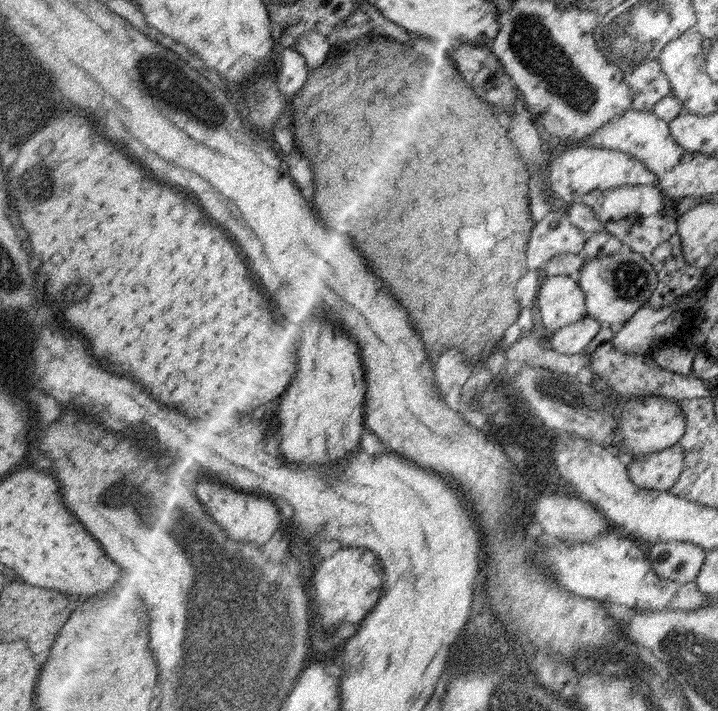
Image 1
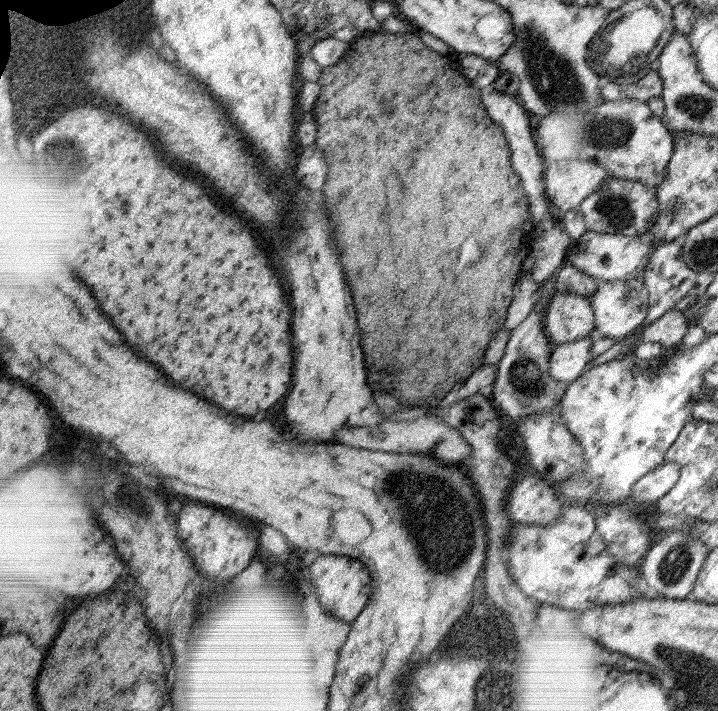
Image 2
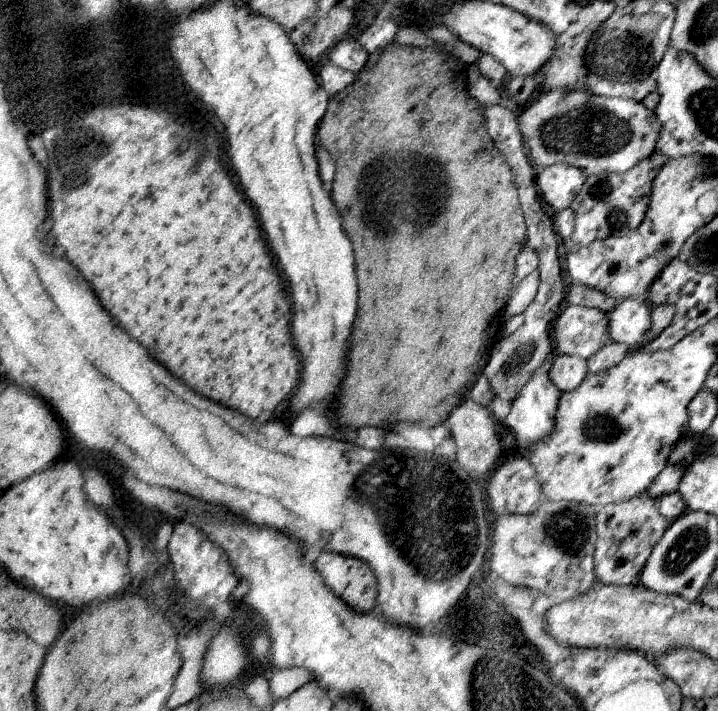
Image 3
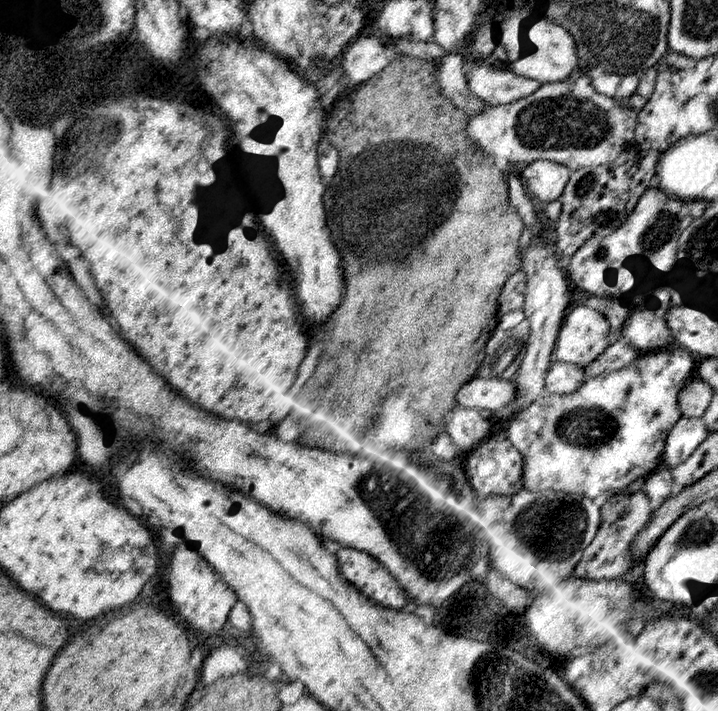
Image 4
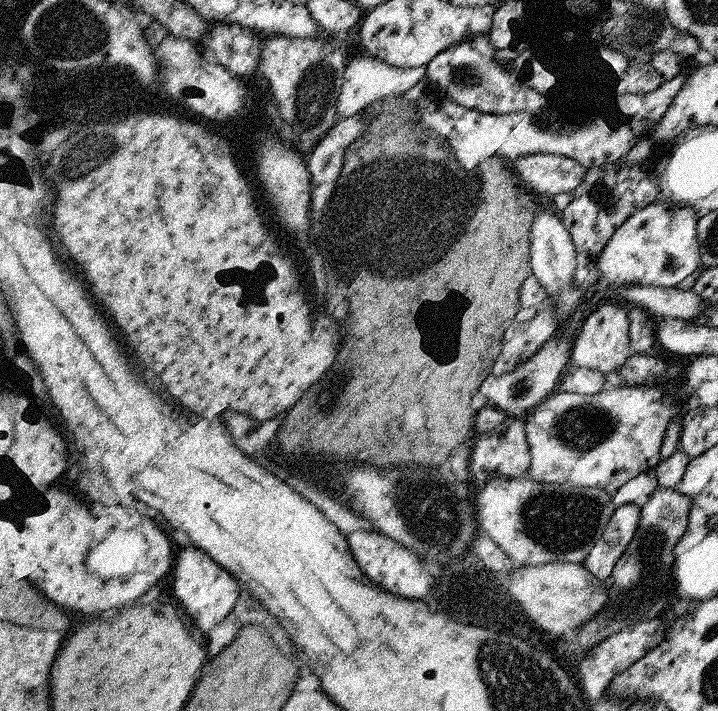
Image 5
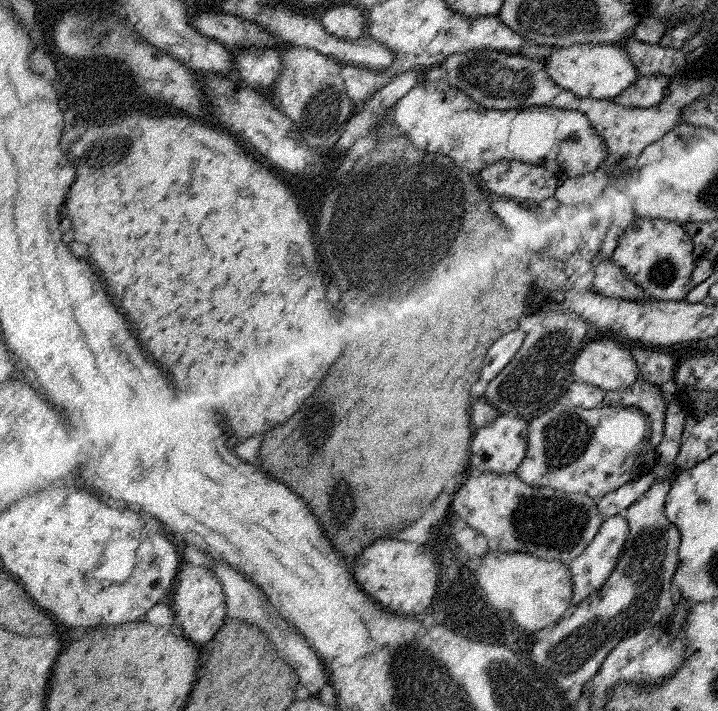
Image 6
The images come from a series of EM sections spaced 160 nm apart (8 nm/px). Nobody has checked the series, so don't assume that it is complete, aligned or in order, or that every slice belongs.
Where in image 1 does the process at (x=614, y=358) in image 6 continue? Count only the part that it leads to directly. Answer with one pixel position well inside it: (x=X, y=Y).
(x=562, y=303)

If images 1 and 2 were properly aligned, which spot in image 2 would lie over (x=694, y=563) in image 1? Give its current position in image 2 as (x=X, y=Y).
(x=690, y=570)

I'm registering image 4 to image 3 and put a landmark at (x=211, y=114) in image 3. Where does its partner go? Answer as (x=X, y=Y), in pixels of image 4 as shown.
(x=206, y=110)

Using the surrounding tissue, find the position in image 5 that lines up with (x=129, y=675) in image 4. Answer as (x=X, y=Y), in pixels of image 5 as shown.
(x=133, y=663)

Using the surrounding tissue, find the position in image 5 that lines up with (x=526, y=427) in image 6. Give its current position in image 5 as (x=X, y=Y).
(x=531, y=421)

